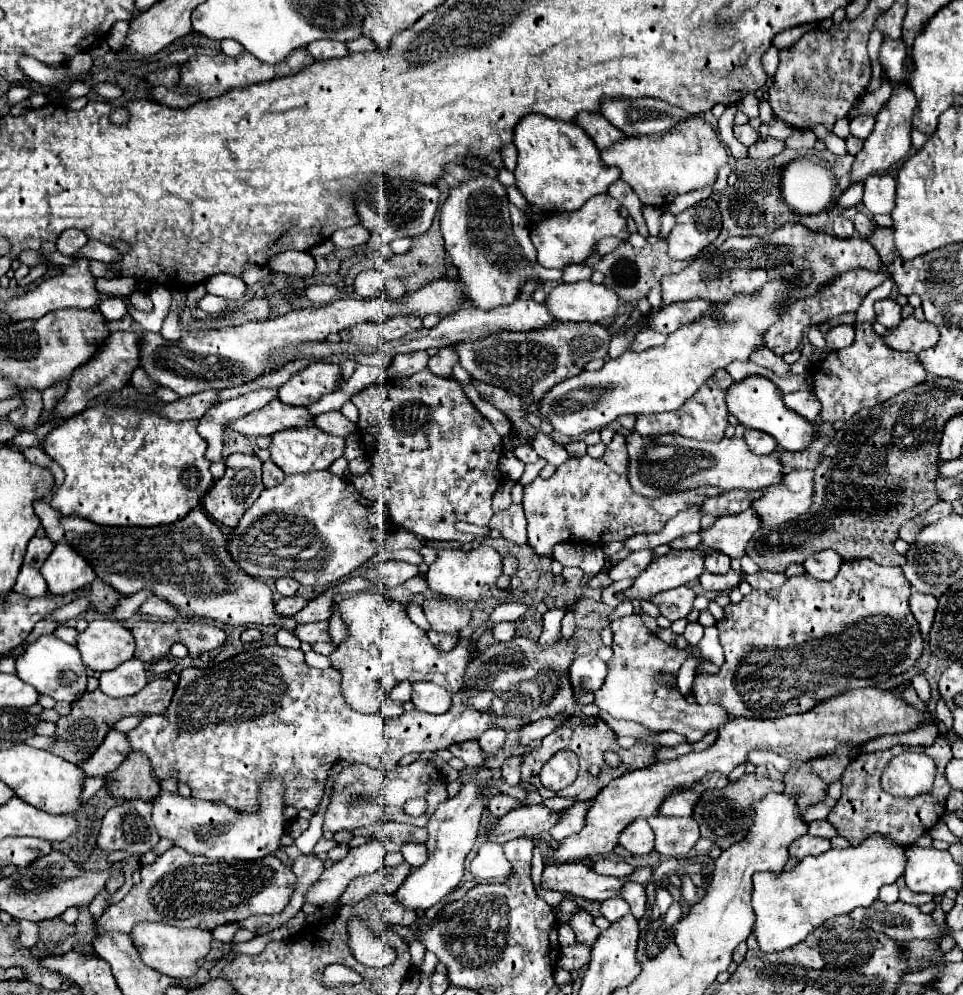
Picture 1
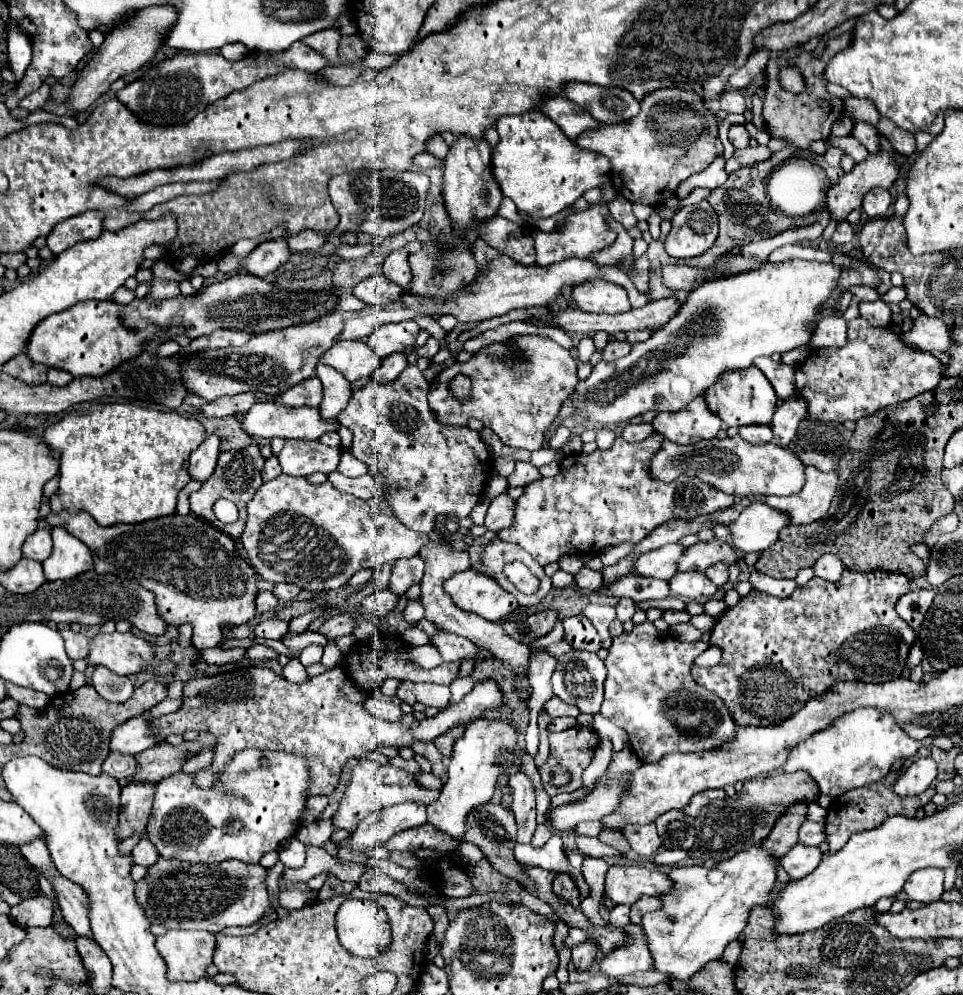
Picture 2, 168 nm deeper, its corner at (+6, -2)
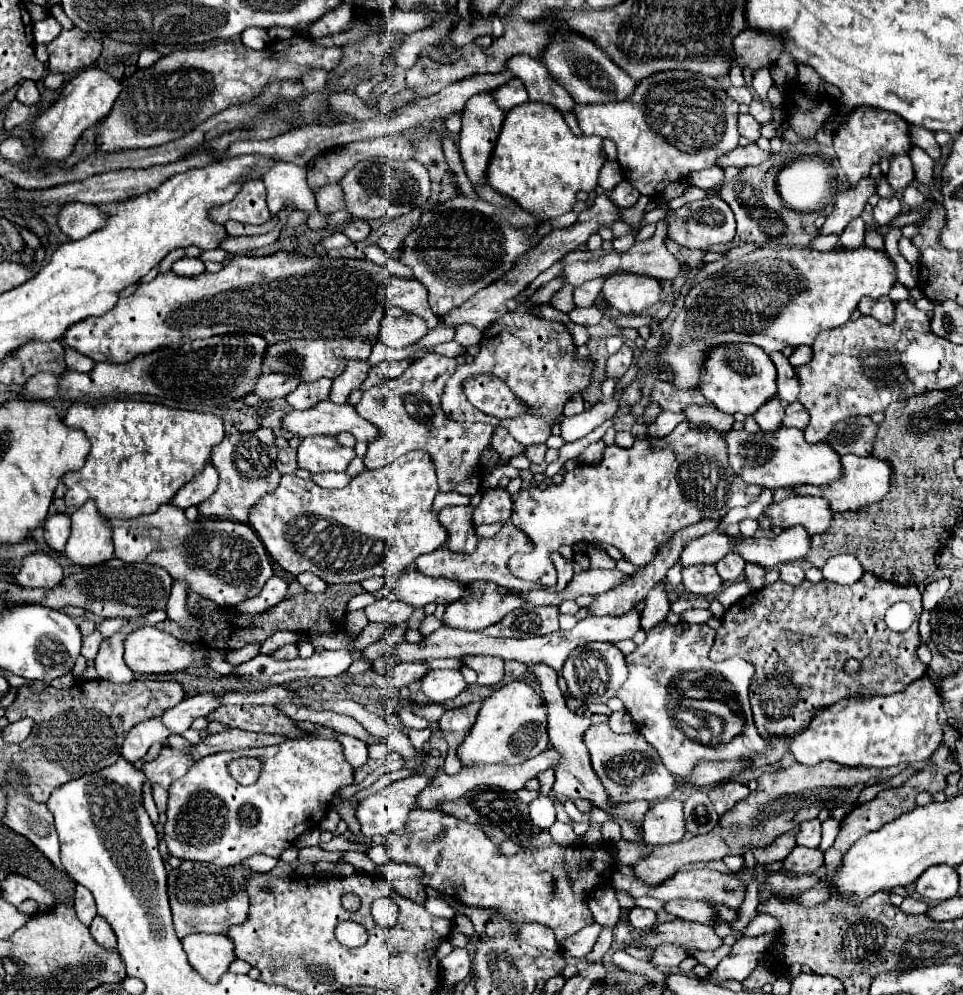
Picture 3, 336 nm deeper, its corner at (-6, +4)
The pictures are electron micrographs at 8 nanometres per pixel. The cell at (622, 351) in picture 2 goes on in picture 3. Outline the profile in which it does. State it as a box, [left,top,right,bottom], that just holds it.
[605,344,633,378]

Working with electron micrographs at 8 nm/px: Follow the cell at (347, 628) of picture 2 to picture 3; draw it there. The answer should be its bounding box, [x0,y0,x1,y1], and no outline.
[365,598,413,624]

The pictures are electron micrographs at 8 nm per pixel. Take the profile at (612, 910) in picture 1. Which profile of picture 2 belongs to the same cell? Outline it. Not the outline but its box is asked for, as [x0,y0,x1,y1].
[611,906,629,928]

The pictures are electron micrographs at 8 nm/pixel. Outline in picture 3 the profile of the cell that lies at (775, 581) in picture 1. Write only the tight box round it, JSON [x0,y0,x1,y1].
[779,564,805,586]

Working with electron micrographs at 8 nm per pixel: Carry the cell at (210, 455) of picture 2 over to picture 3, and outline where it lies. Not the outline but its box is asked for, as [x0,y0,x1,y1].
[173,462,219,510]

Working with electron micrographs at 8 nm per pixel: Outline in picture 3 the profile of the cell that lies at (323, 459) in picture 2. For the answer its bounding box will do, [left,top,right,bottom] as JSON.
[297,436,355,474]

